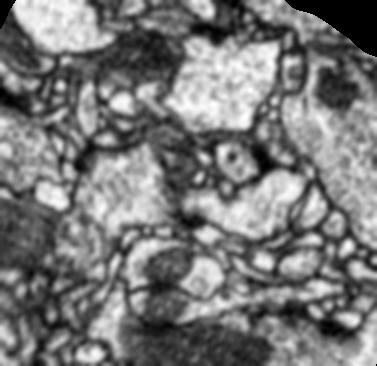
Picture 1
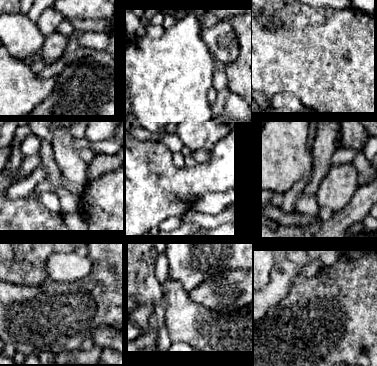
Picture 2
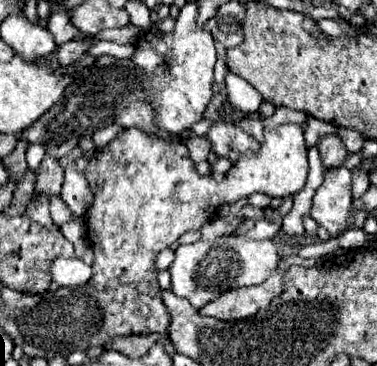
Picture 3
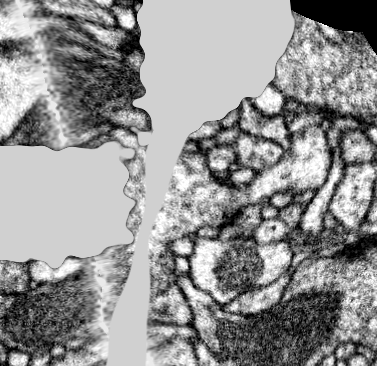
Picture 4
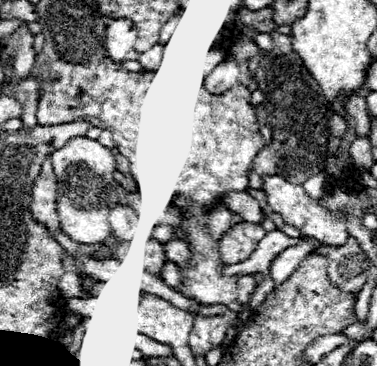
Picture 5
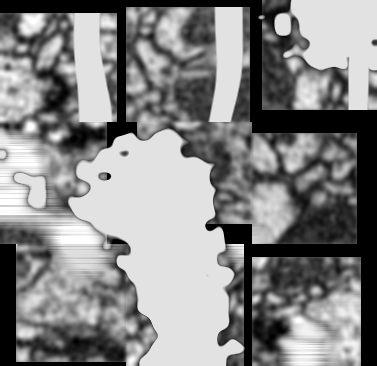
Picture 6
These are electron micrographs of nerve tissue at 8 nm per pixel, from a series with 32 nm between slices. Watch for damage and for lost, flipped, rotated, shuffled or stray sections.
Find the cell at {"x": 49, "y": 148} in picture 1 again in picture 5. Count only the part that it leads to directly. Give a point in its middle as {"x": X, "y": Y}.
{"x": 149, "y": 0}

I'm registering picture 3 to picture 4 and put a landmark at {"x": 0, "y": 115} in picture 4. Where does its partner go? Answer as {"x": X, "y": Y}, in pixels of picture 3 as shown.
{"x": 22, "y": 108}

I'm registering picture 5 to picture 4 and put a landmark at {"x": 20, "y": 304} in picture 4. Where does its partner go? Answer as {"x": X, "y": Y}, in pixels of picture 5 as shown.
{"x": 90, "y": 4}

